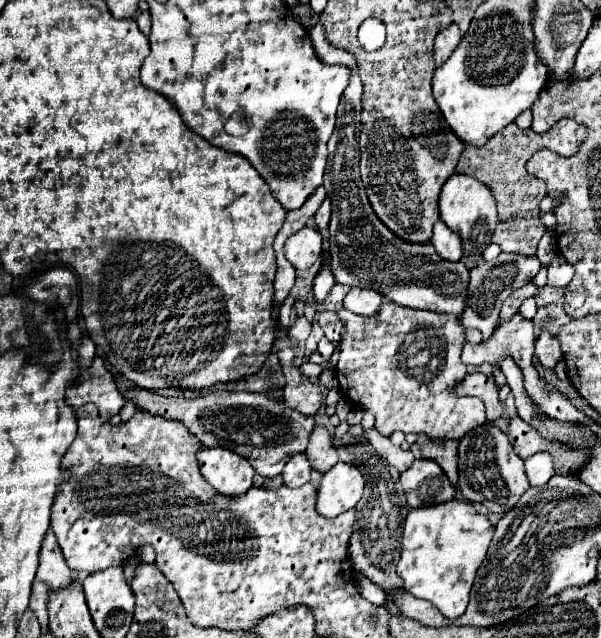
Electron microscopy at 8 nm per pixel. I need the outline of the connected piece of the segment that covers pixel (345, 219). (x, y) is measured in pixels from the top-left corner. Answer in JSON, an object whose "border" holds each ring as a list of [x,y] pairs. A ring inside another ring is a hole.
{"border":[[[317,36],[317,40],[313,40],[313,48],[323,62],[345,64],[347,68],[351,68],[351,82],[345,88],[345,94],[337,110],[337,128],[329,138],[329,160],[323,180],[327,198],[331,200],[329,252],[335,280],[357,288],[377,290],[399,306],[445,312],[461,318],[461,312],[465,310],[467,304],[467,286],[469,286],[469,270],[465,268],[465,264],[443,260],[435,252],[431,242],[413,244],[401,240],[377,218],[367,200],[365,186],[359,176],[359,132],[361,132],[359,114],[361,114],[363,84],[357,74],[355,58],[349,52],[331,46],[323,36]]]}

